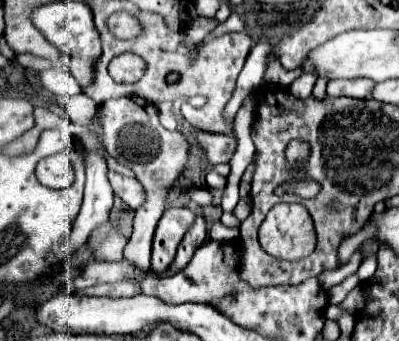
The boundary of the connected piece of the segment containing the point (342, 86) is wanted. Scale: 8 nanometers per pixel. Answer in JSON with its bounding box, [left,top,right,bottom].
[327,80,373,98]

